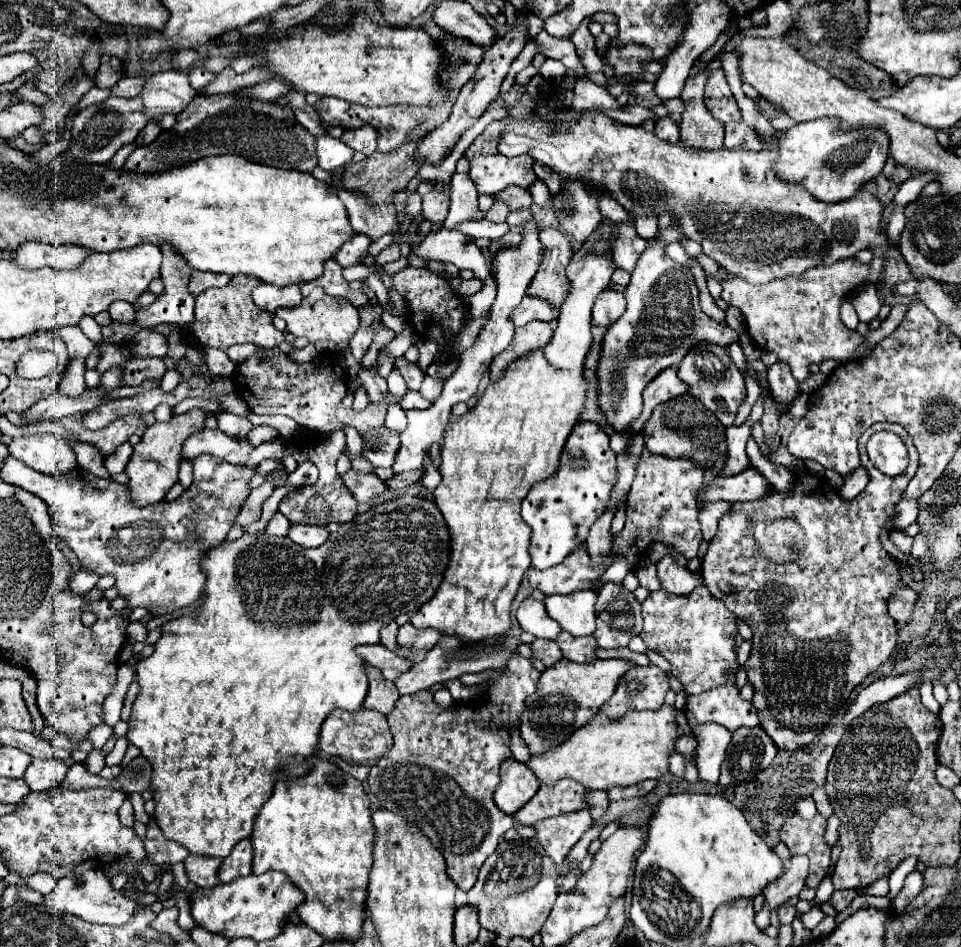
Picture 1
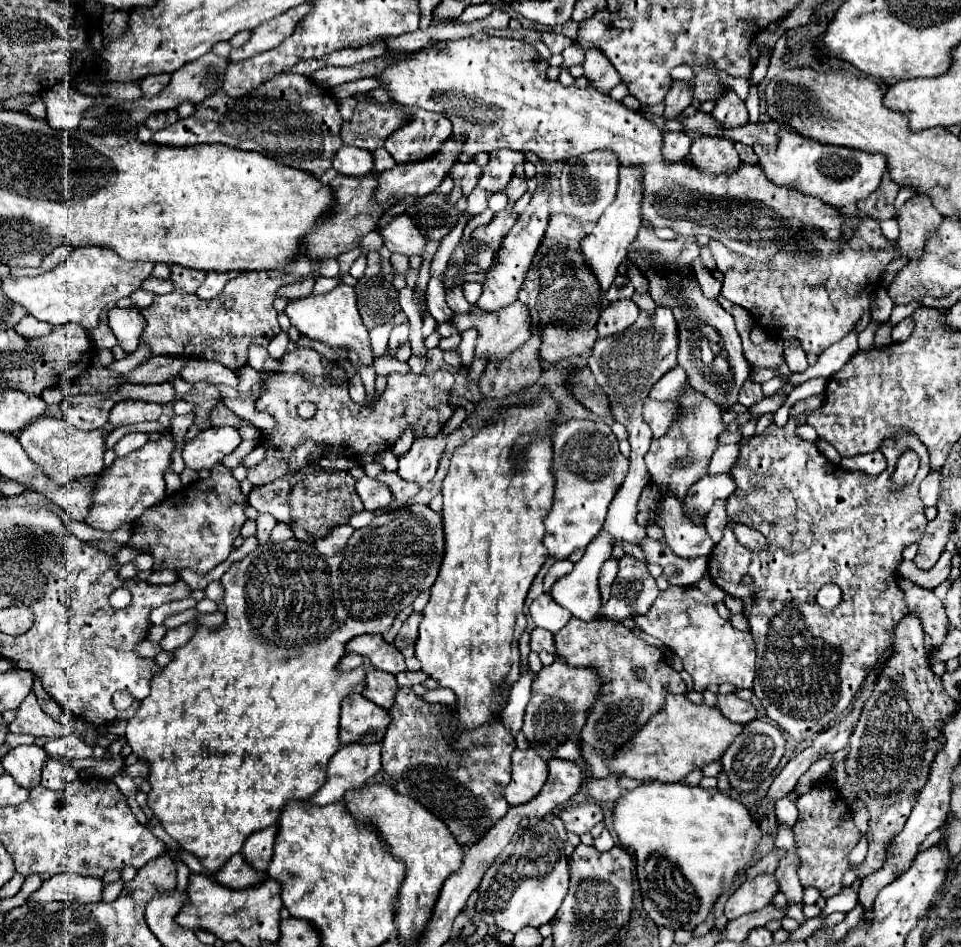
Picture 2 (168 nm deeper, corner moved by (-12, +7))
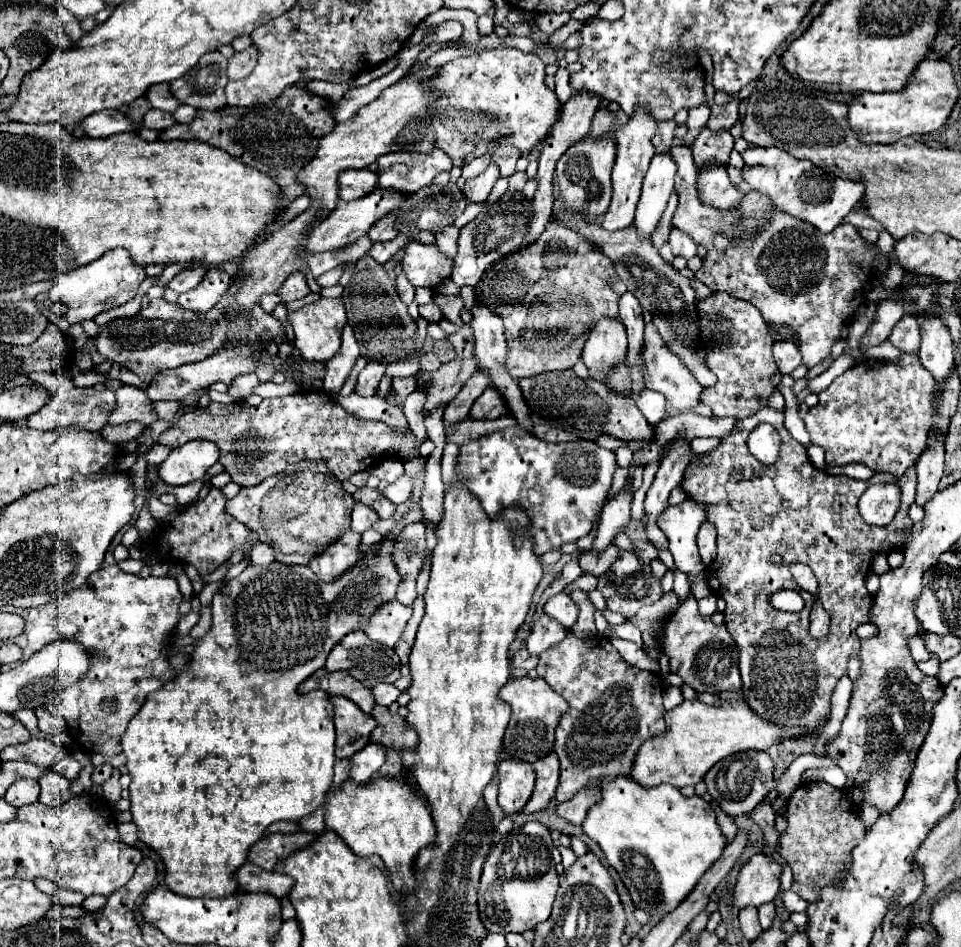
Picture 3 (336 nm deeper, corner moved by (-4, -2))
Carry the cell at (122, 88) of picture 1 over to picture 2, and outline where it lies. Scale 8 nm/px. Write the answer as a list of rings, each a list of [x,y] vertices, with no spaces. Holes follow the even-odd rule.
[[[168,73],[144,77],[144,81],[140,81],[140,89],[144,91],[144,97],[156,97],[168,85],[168,81],[170,81],[170,75]]]

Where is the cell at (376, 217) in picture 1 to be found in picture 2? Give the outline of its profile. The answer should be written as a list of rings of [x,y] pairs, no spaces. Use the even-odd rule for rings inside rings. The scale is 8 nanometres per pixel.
[[[398,215],[398,217],[390,219],[384,227],[378,227],[378,233],[384,237],[386,247],[392,253],[402,253],[406,257],[412,257],[412,255],[422,257],[426,239],[420,233],[420,229],[412,217]]]

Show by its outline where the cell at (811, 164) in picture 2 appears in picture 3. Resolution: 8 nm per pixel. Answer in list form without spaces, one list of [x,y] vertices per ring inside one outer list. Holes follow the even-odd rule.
[[[776,146],[748,148],[744,152],[742,176],[752,190],[770,196],[776,210],[792,214],[794,218],[800,218],[816,226],[820,232],[828,232],[836,228],[844,220],[844,216],[852,212],[854,206],[864,198],[864,182],[852,182],[834,176],[832,172],[824,172],[812,162],[798,160]]]

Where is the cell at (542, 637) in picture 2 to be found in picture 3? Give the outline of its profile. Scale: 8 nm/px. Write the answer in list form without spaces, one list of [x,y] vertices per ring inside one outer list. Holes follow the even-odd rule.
[[[520,648],[518,652],[514,652],[514,666],[522,668],[522,670],[532,670],[538,664],[538,656],[532,656],[526,648]]]

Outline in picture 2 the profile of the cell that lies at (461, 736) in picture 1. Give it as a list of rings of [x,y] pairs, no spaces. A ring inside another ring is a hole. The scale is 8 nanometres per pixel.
[[[408,687],[396,691],[394,705],[388,709],[388,713],[392,721],[382,741],[382,769],[390,775],[394,789],[398,793],[408,793],[430,813],[442,819],[460,845],[474,843],[486,833],[486,829],[490,829],[500,817],[504,817],[510,807],[504,799],[504,787],[510,783],[510,753],[516,749],[514,737],[504,729],[500,721],[490,721],[488,725],[482,725],[474,731],[466,731],[464,737],[460,735],[456,743],[448,743],[438,729],[438,721],[442,717],[440,713],[444,713],[442,705],[424,703]],[[488,737],[494,737],[494,741],[490,741]],[[458,751],[464,751],[466,755],[460,757]]]

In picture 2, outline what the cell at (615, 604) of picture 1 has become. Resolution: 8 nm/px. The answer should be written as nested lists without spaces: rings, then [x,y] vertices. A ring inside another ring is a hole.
[[[624,555],[618,561],[618,575],[612,583],[612,597],[604,605],[604,617],[620,623],[632,615],[646,615],[658,593],[660,589],[646,569],[646,563],[632,555]]]

